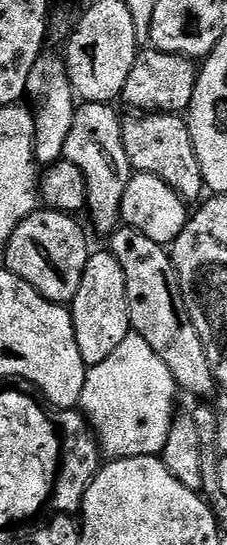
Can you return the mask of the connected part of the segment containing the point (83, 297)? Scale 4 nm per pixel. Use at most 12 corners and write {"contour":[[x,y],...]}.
{"contour":[[86,262],[72,314],[87,368],[131,335],[124,269]]}

